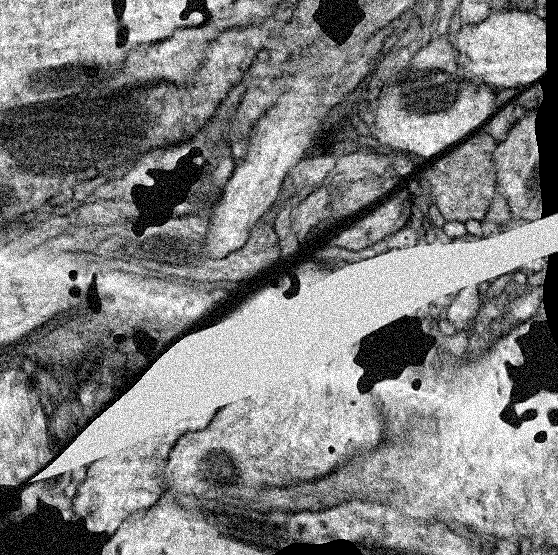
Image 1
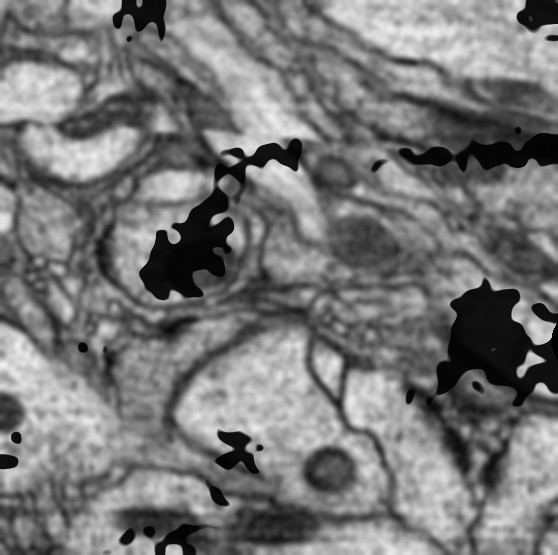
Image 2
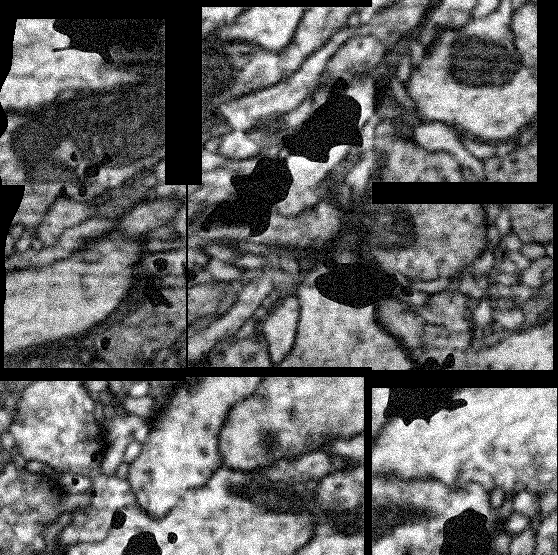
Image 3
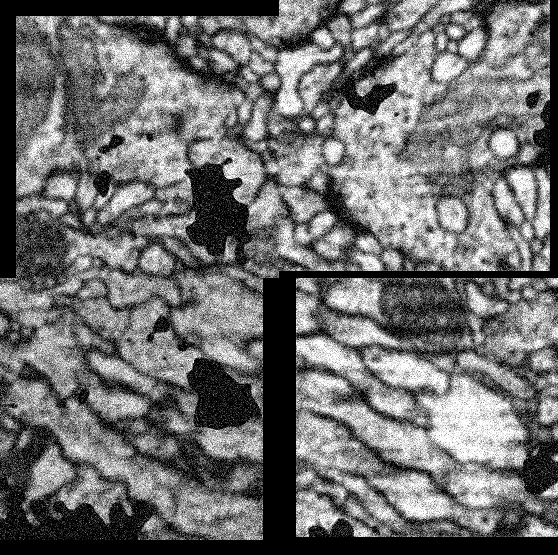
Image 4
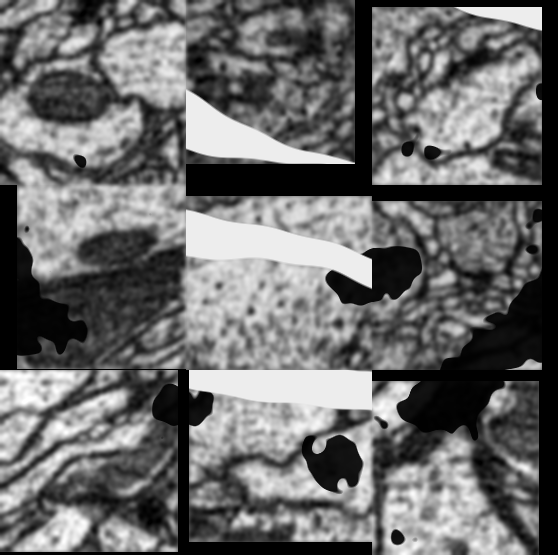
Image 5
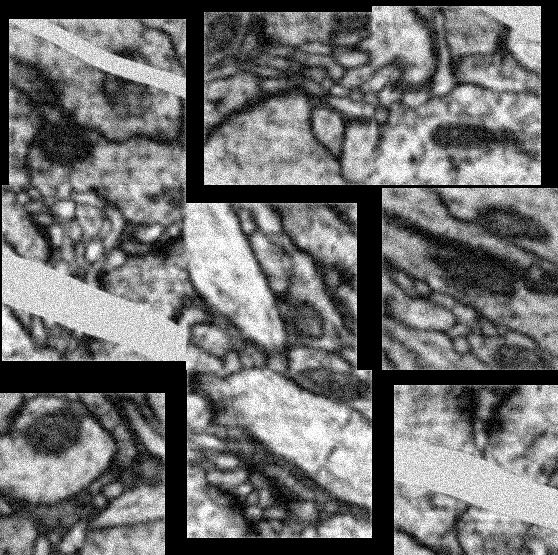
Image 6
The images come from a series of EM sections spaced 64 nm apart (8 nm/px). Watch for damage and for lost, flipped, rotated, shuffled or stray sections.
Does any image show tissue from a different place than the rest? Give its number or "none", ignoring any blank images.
4

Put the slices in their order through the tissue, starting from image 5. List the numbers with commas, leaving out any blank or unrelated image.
5, 3, 1, 2, 6

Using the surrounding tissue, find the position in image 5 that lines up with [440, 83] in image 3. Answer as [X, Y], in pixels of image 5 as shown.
[30, 118]

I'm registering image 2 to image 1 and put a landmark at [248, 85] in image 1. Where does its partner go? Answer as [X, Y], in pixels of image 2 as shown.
[315, 96]

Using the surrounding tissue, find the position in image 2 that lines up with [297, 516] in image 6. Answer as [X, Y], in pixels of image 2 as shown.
[492, 417]

